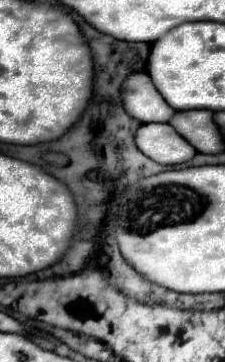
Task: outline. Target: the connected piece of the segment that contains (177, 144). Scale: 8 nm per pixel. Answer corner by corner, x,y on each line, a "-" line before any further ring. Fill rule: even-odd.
141,124
135,132
135,144
145,156
165,166
183,164
195,156
193,146
169,124

